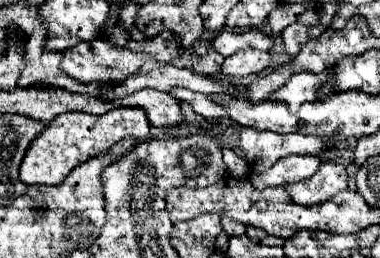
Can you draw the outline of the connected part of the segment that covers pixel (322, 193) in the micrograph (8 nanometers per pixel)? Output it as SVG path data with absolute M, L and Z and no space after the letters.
M325 162L321 164L321 172L303 180L301 184L289 184L289 194L297 204L319 204L321 200L329 200L341 190L347 190L347 172L341 164Z

